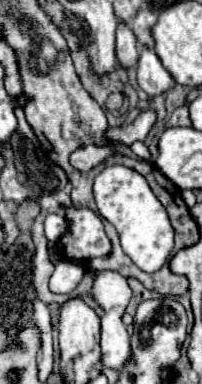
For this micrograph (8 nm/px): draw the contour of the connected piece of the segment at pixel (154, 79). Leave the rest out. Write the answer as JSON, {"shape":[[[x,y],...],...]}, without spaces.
{"shape":[[[140,46],[140,60],[136,72],[138,72],[138,84],[148,96],[158,96],[166,90],[172,90],[176,84],[170,72],[162,66],[160,58],[146,46]]]}

